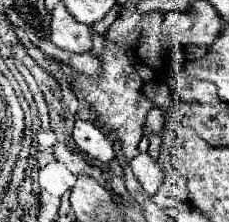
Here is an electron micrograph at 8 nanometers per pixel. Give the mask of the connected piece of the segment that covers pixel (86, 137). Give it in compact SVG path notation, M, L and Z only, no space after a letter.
M78 119L72 131L72 137L76 141L76 147L88 153L90 157L102 163L108 163L114 159L114 149L110 147L110 139L92 121Z

